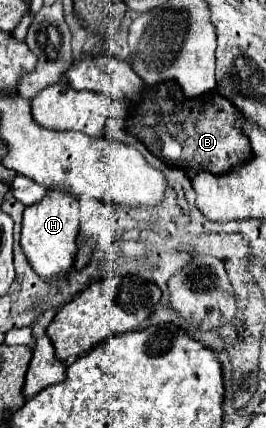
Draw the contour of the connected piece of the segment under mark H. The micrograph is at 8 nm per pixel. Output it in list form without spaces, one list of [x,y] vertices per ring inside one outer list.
[[[48,190],[42,204],[34,204],[24,210],[20,246],[28,264],[42,280],[56,280],[68,276],[76,256],[76,234],[78,234],[78,200],[62,194],[60,190]]]

